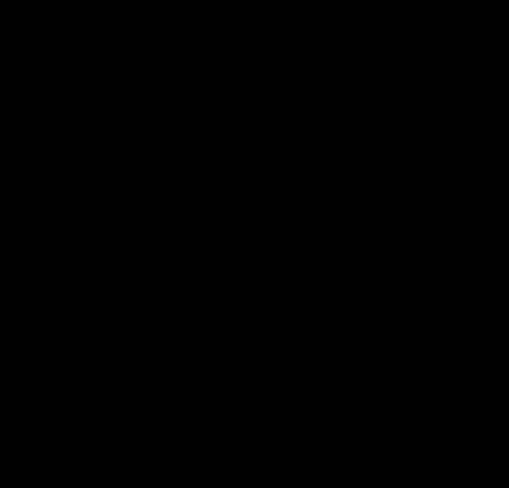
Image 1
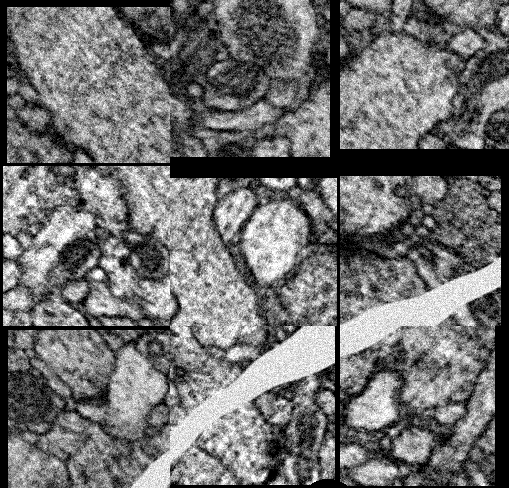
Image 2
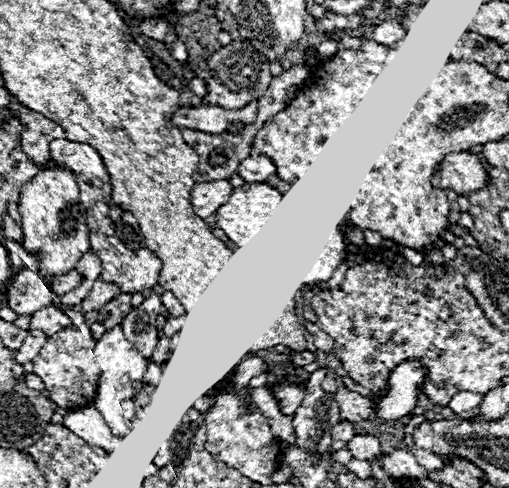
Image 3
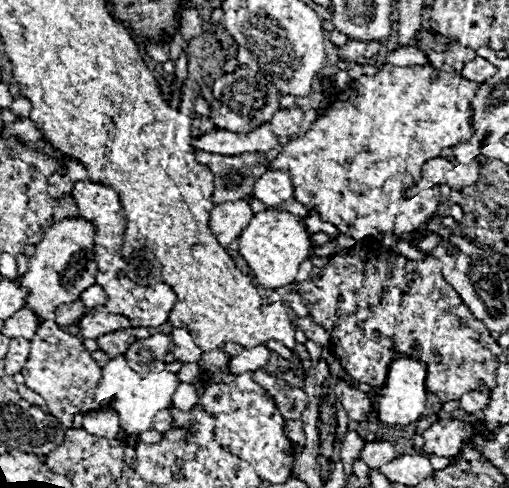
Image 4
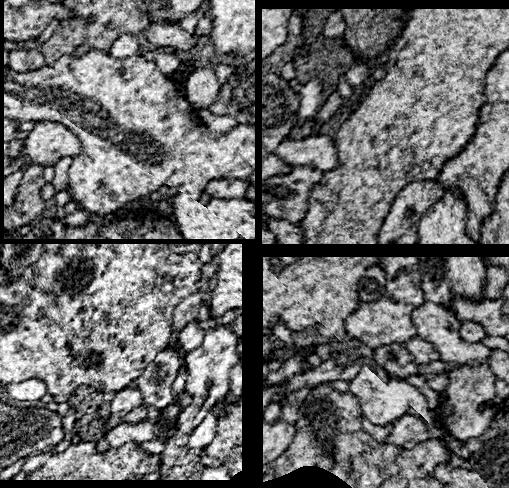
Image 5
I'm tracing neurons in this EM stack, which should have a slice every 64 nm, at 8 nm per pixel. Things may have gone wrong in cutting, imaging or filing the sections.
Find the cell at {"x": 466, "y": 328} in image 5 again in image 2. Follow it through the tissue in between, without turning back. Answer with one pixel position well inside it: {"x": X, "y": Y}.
{"x": 76, "y": 293}

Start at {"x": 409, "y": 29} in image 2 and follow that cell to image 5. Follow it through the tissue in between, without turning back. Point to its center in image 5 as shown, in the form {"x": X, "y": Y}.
{"x": 127, "y": 45}

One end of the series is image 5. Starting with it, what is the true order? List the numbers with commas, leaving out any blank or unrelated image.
5, 3, 4, 2

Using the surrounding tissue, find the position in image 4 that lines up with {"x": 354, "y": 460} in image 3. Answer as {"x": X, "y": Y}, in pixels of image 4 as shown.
{"x": 365, "y": 466}

